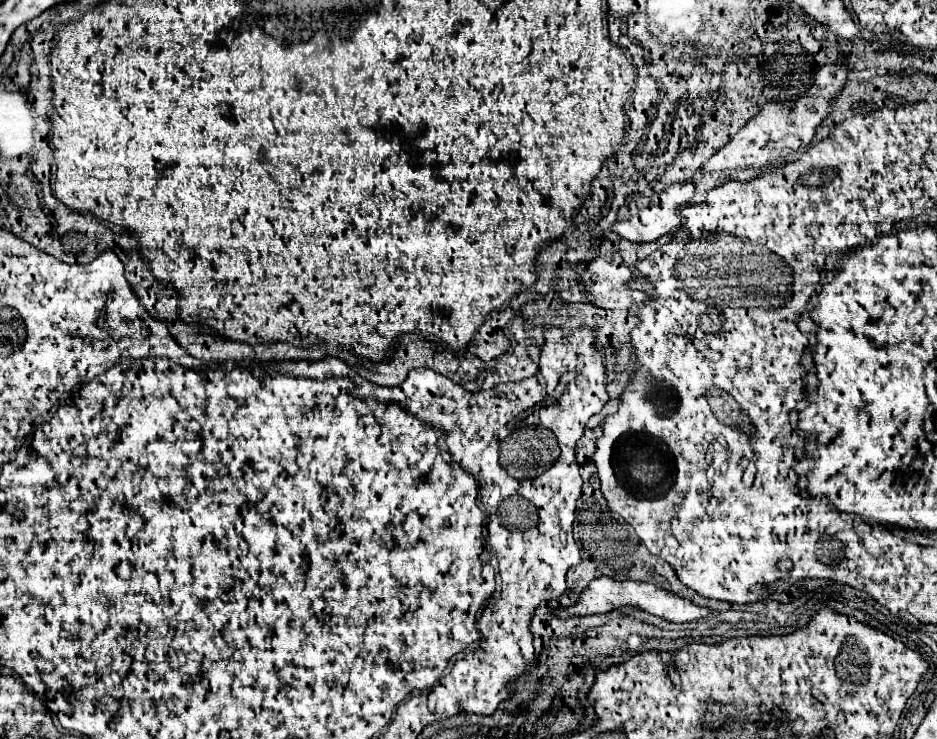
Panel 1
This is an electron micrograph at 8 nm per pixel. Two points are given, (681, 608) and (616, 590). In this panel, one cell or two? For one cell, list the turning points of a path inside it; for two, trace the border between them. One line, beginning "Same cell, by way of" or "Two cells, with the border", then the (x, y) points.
Same cell, by way of (649, 602)

